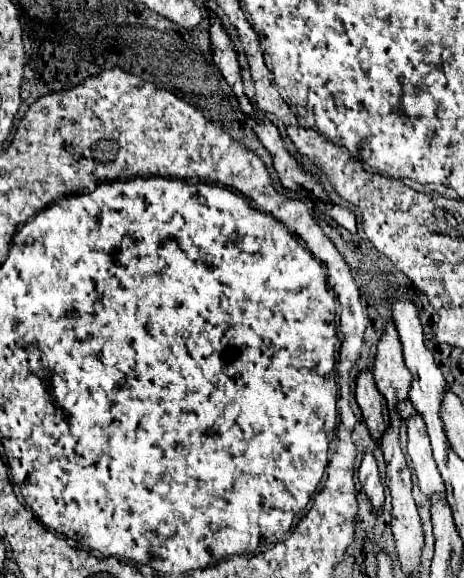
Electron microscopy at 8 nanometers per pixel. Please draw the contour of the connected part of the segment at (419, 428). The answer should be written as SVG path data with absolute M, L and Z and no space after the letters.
M420 414L406 420L408 424L408 454L412 458L412 468L418 478L418 488L426 498L444 498L444 482L432 458L430 438Z

